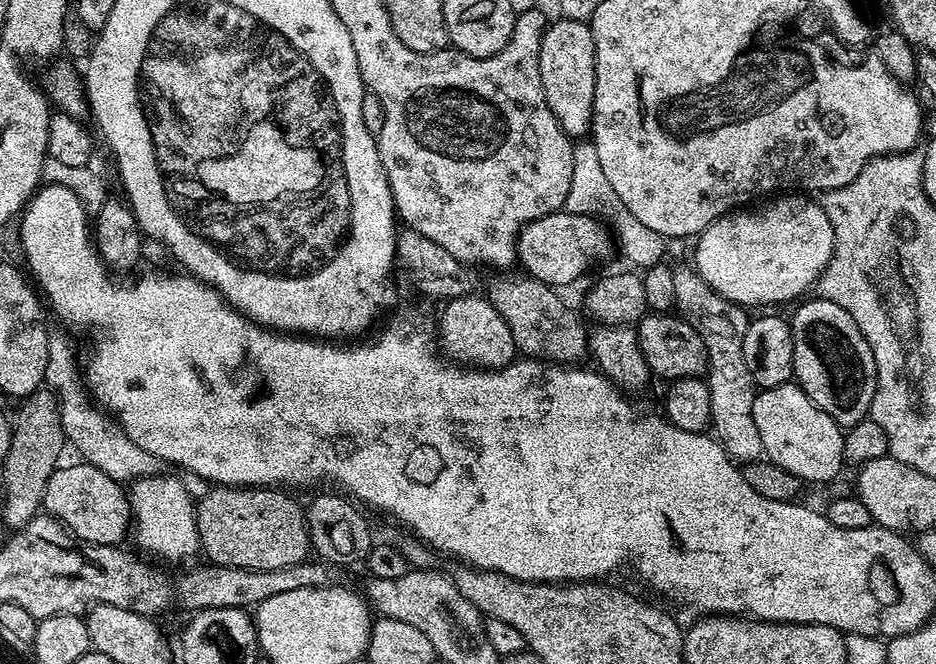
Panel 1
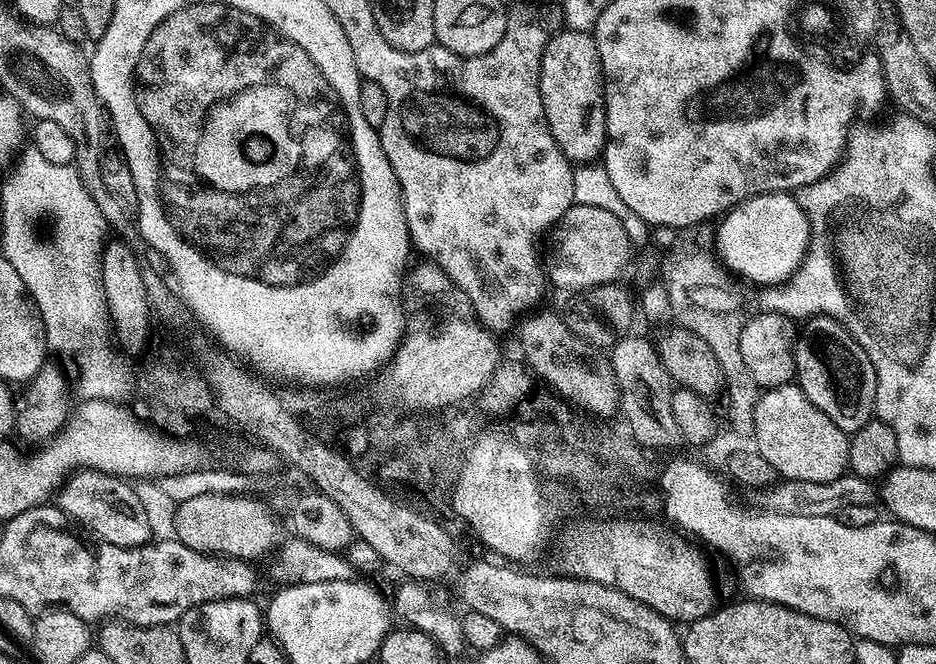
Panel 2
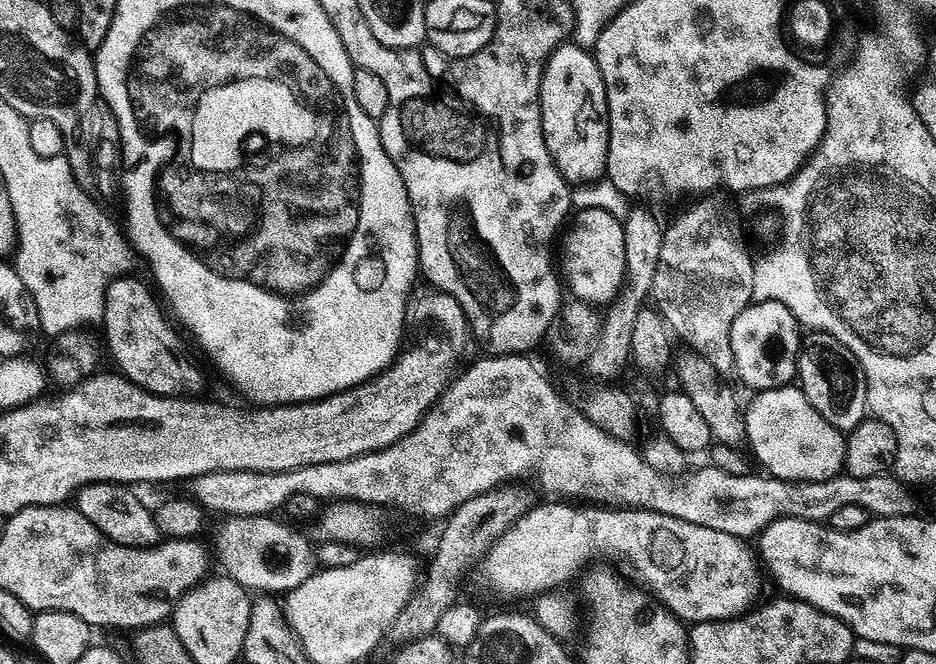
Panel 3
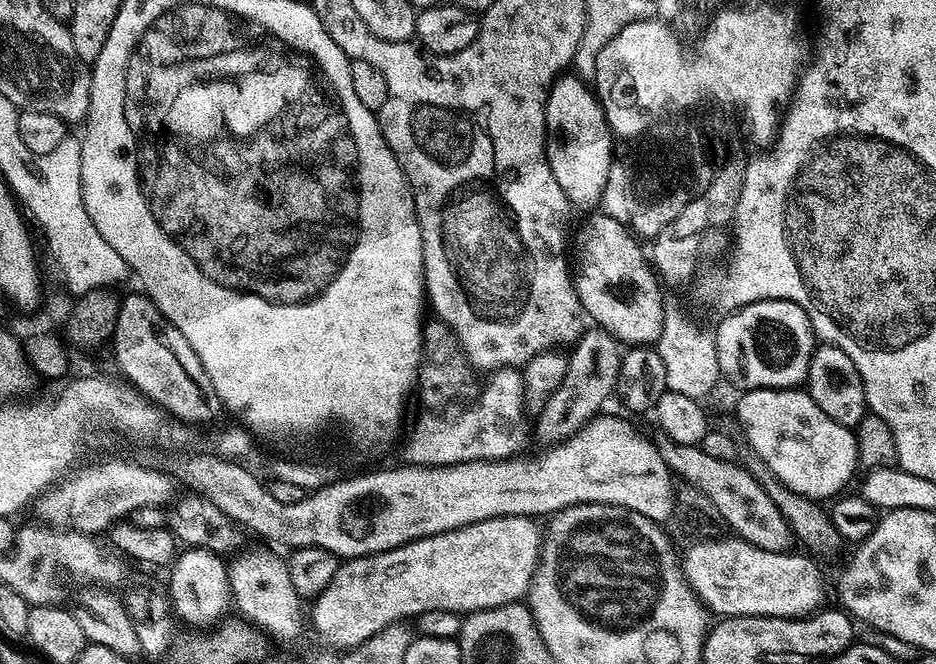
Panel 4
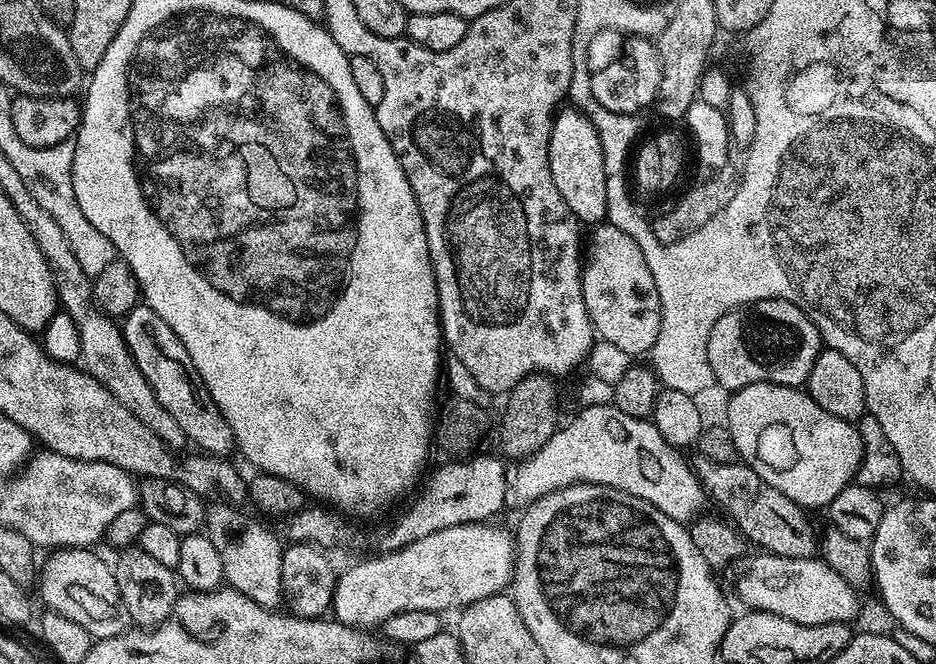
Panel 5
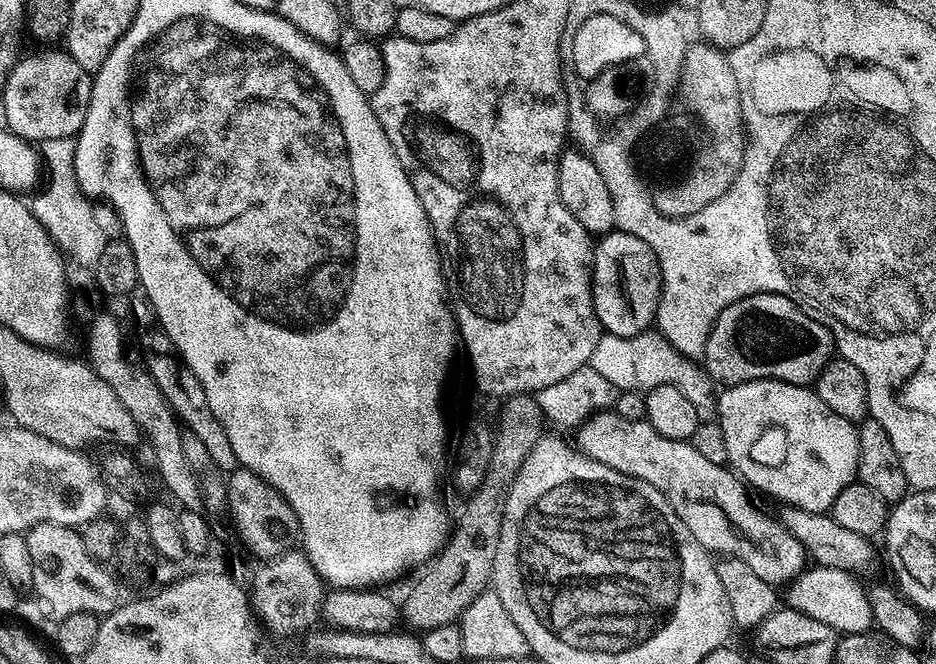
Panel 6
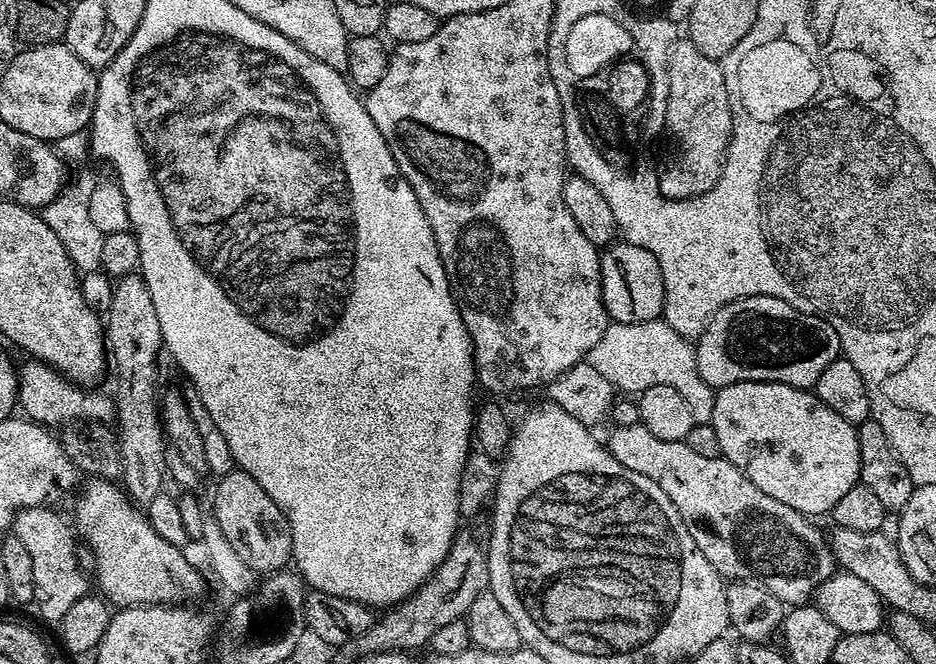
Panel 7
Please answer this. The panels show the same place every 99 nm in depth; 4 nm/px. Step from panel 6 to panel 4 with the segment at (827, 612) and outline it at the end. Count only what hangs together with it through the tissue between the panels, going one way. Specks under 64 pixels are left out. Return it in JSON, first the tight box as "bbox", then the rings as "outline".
{"bbox":[682,538,824,618],"outline":[[[700,538],[682,554],[684,578],[692,593],[709,613],[726,616],[790,616],[799,618],[821,607],[824,600],[824,580],[820,568],[806,556],[792,556],[791,551],[771,552],[762,550],[739,538]]]}

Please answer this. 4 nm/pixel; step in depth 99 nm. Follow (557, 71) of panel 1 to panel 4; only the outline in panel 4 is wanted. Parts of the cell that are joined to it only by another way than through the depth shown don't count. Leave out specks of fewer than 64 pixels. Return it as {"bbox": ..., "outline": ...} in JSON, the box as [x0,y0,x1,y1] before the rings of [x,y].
{"bbox":[544,74,614,209],"outline":[[[576,74],[567,75],[557,76],[548,91],[544,111],[544,145],[550,170],[554,170],[554,182],[562,186],[562,194],[566,194],[569,205],[573,209],[595,209],[602,198],[602,190],[606,190],[606,178],[610,178],[614,139],[600,99],[589,81]]]}

